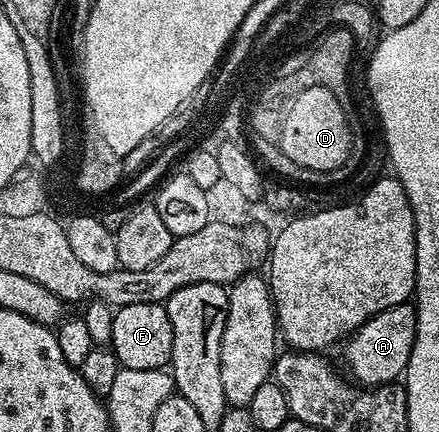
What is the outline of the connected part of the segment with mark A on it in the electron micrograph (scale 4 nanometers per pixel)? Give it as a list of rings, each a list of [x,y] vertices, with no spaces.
[[[410,301],[377,312],[377,316],[361,324],[361,328],[357,328],[342,347],[343,358],[351,369],[350,377],[363,388],[398,383],[407,373],[409,356],[413,356],[416,336],[417,312]]]

